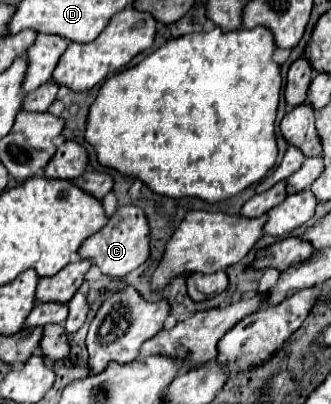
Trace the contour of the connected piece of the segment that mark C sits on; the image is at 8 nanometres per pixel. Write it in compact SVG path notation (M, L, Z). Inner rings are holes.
M132 204L118 206L116 212L108 218L108 224L100 232L96 232L92 238L84 240L84 246L80 246L78 256L98 266L104 276L122 278L146 262L148 250L150 250L148 240L150 240L150 230L148 230L146 216L142 212L136 212Z

